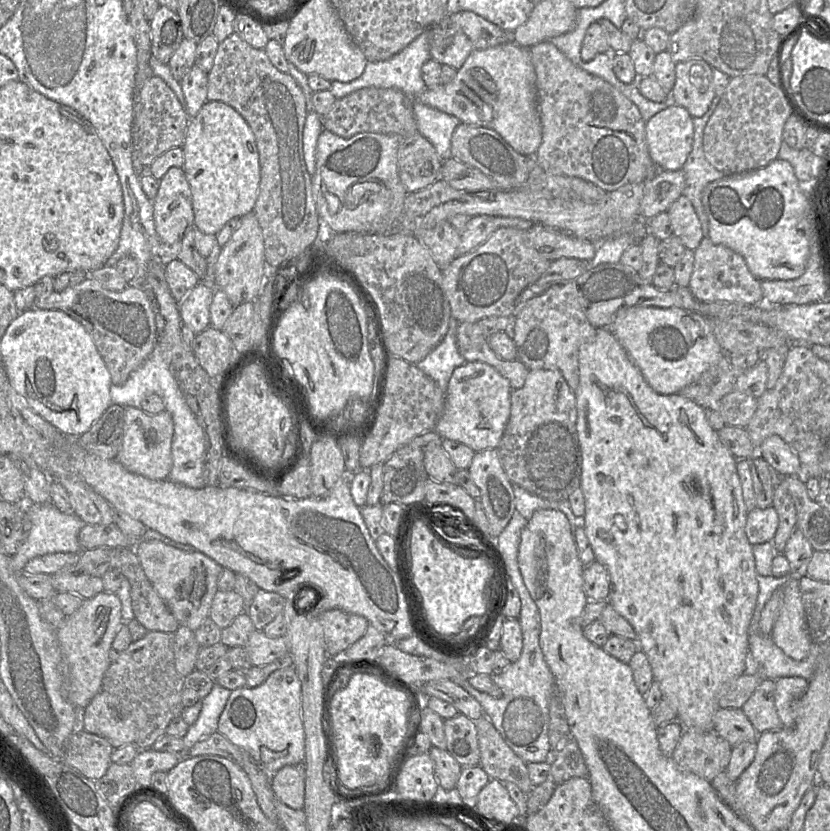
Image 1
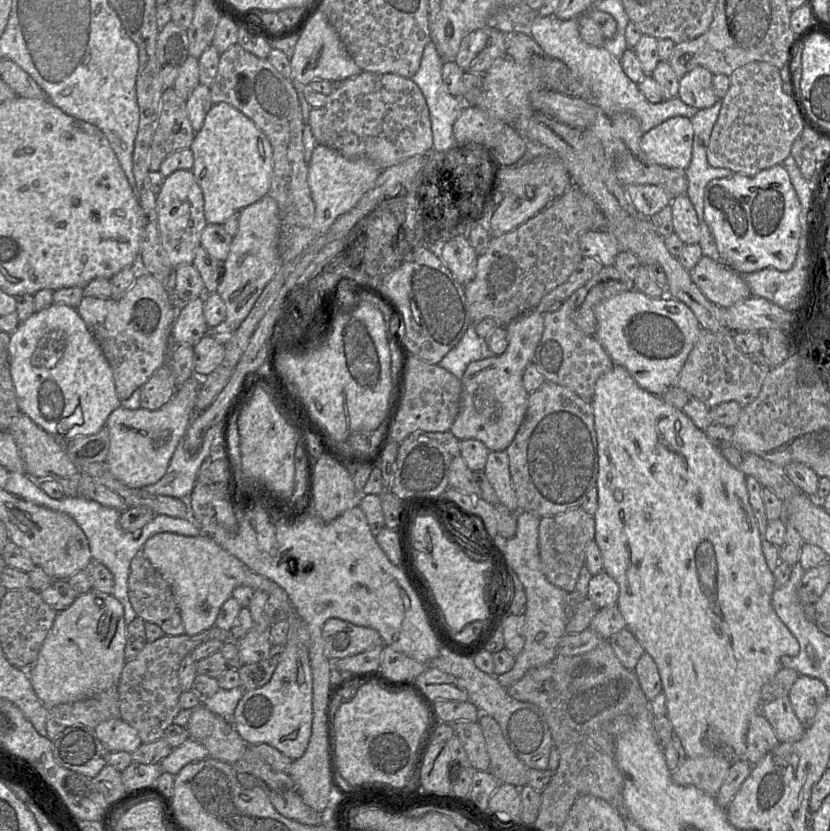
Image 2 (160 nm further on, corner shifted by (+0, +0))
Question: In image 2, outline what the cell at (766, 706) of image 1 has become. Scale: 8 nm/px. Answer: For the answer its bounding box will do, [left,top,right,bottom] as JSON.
[760,696,806,742]

